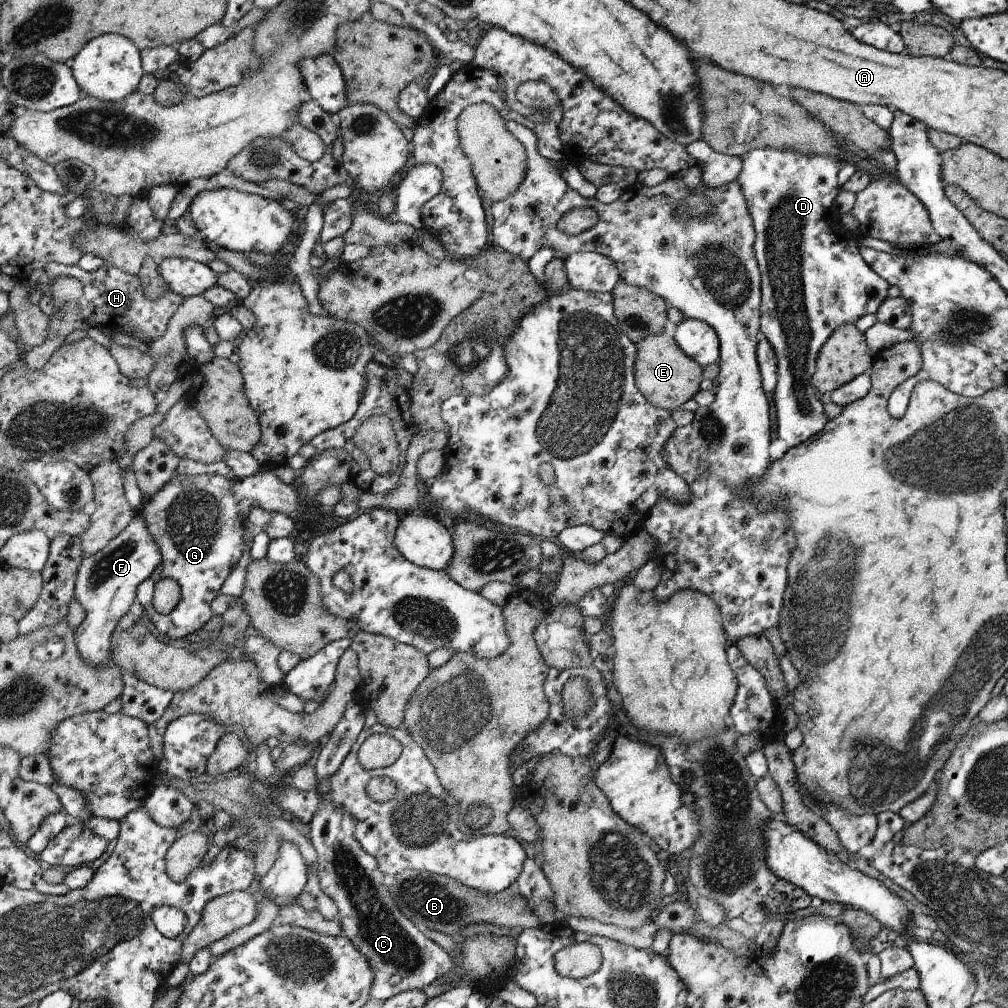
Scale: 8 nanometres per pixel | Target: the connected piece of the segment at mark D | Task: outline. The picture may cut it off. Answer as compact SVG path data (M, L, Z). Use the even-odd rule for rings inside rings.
M750 149L745 155L740 156L743 160L742 172L738 175L736 182L741 185L748 201L749 211L752 213L753 225L756 229L756 257L757 263L762 264L762 334L770 341L777 355L779 376L777 388L774 392L776 404L776 418L778 419L778 438L784 440L789 448L798 447L802 443L816 438L824 430L830 418L825 413L825 405L819 400L816 388L812 384L812 376L817 370L817 356L824 344L829 340L829 336L837 330L841 324L854 323L866 314L875 314L880 305L889 297L888 290L891 284L884 280L869 264L866 264L861 255L862 240L859 240L859 233L842 224L841 214L837 210L834 202L836 195L841 191L838 185L838 176L842 176L842 168L846 168L846 162L835 157L820 157L814 153L797 153L793 150L780 149Z

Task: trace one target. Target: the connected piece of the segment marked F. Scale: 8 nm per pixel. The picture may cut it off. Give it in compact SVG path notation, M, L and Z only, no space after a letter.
M135 516L130 524L96 554L84 557L78 569L74 598L84 608L86 617L74 630L77 651L94 667L104 669L110 660L111 635L121 618L134 604L137 588L162 562L160 545L148 530L145 517Z

